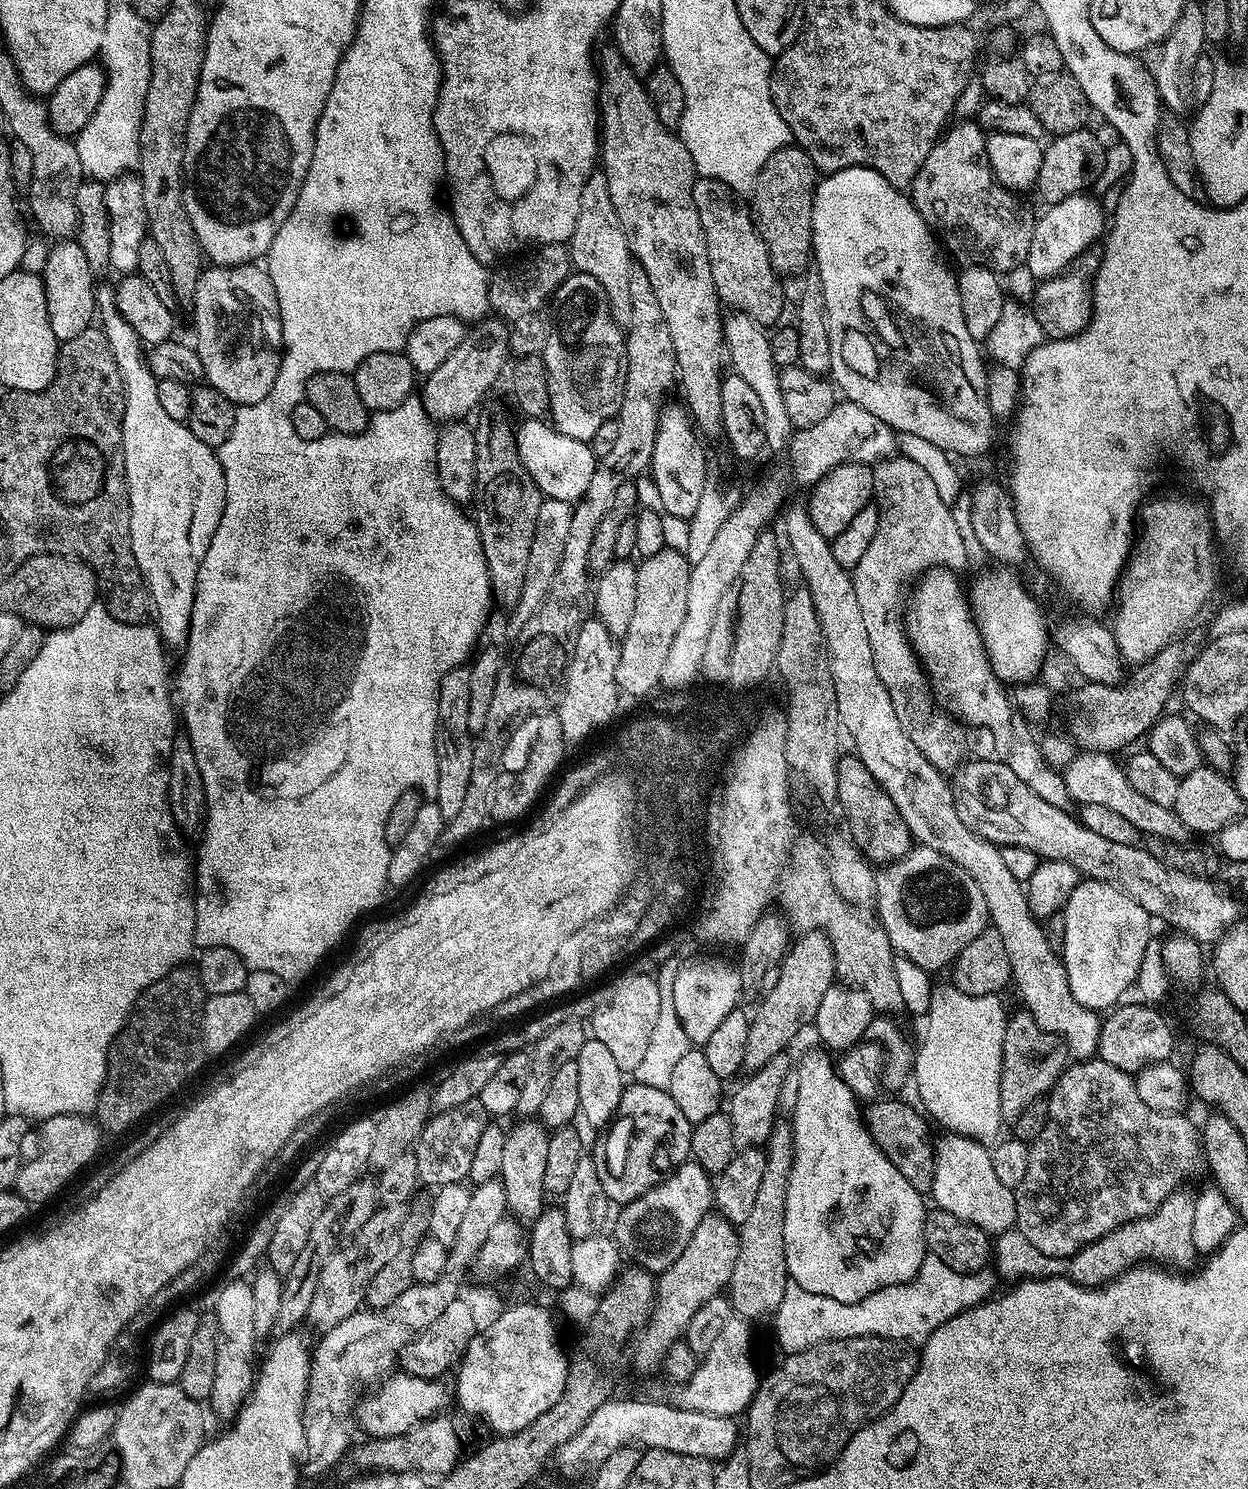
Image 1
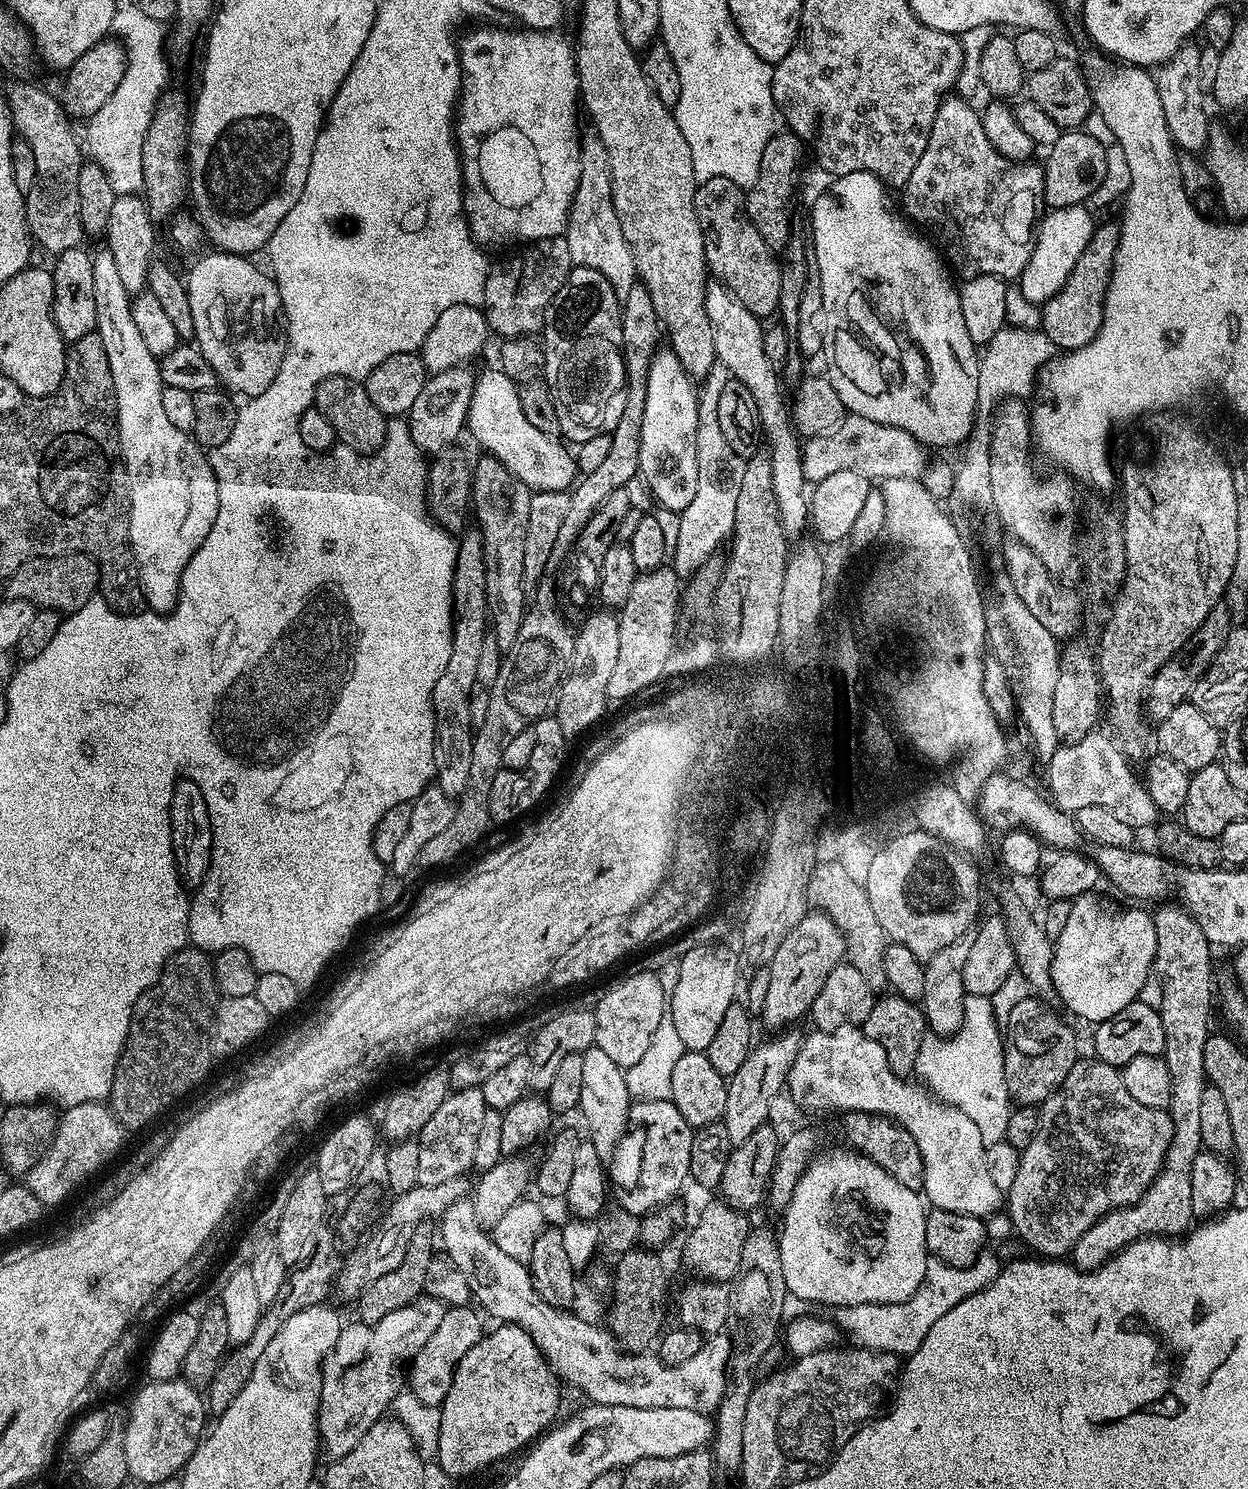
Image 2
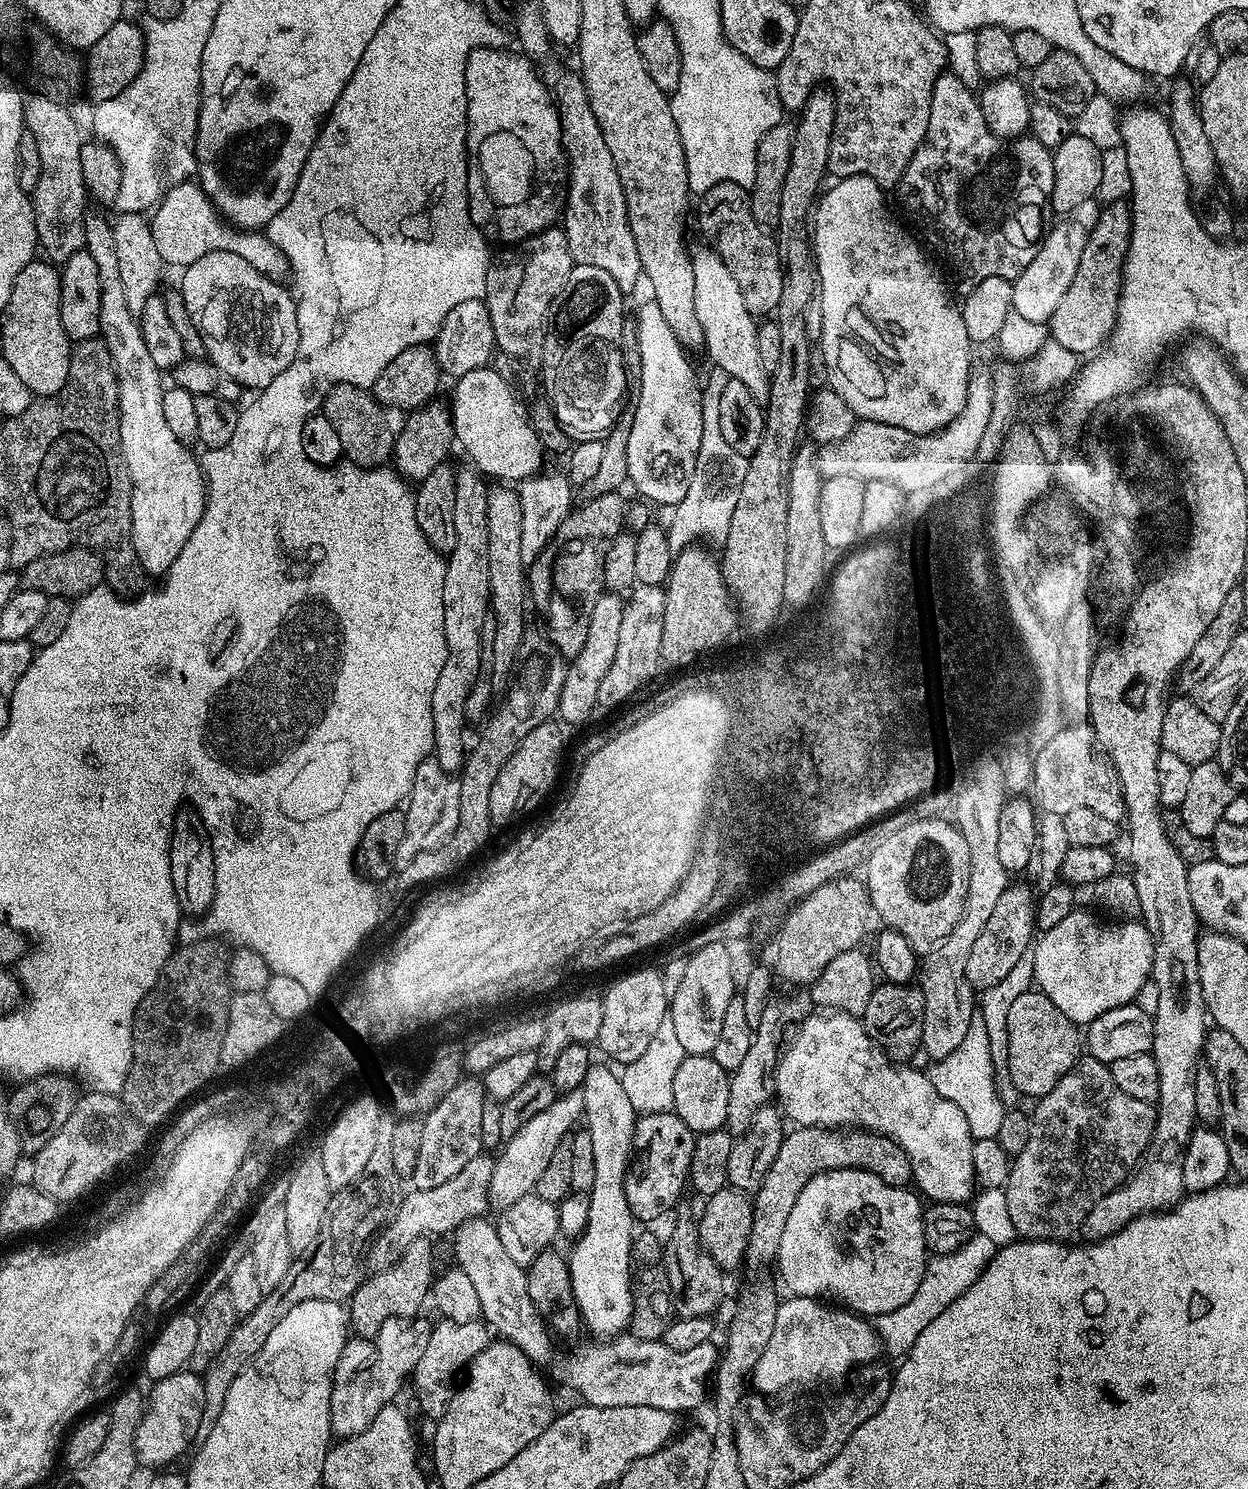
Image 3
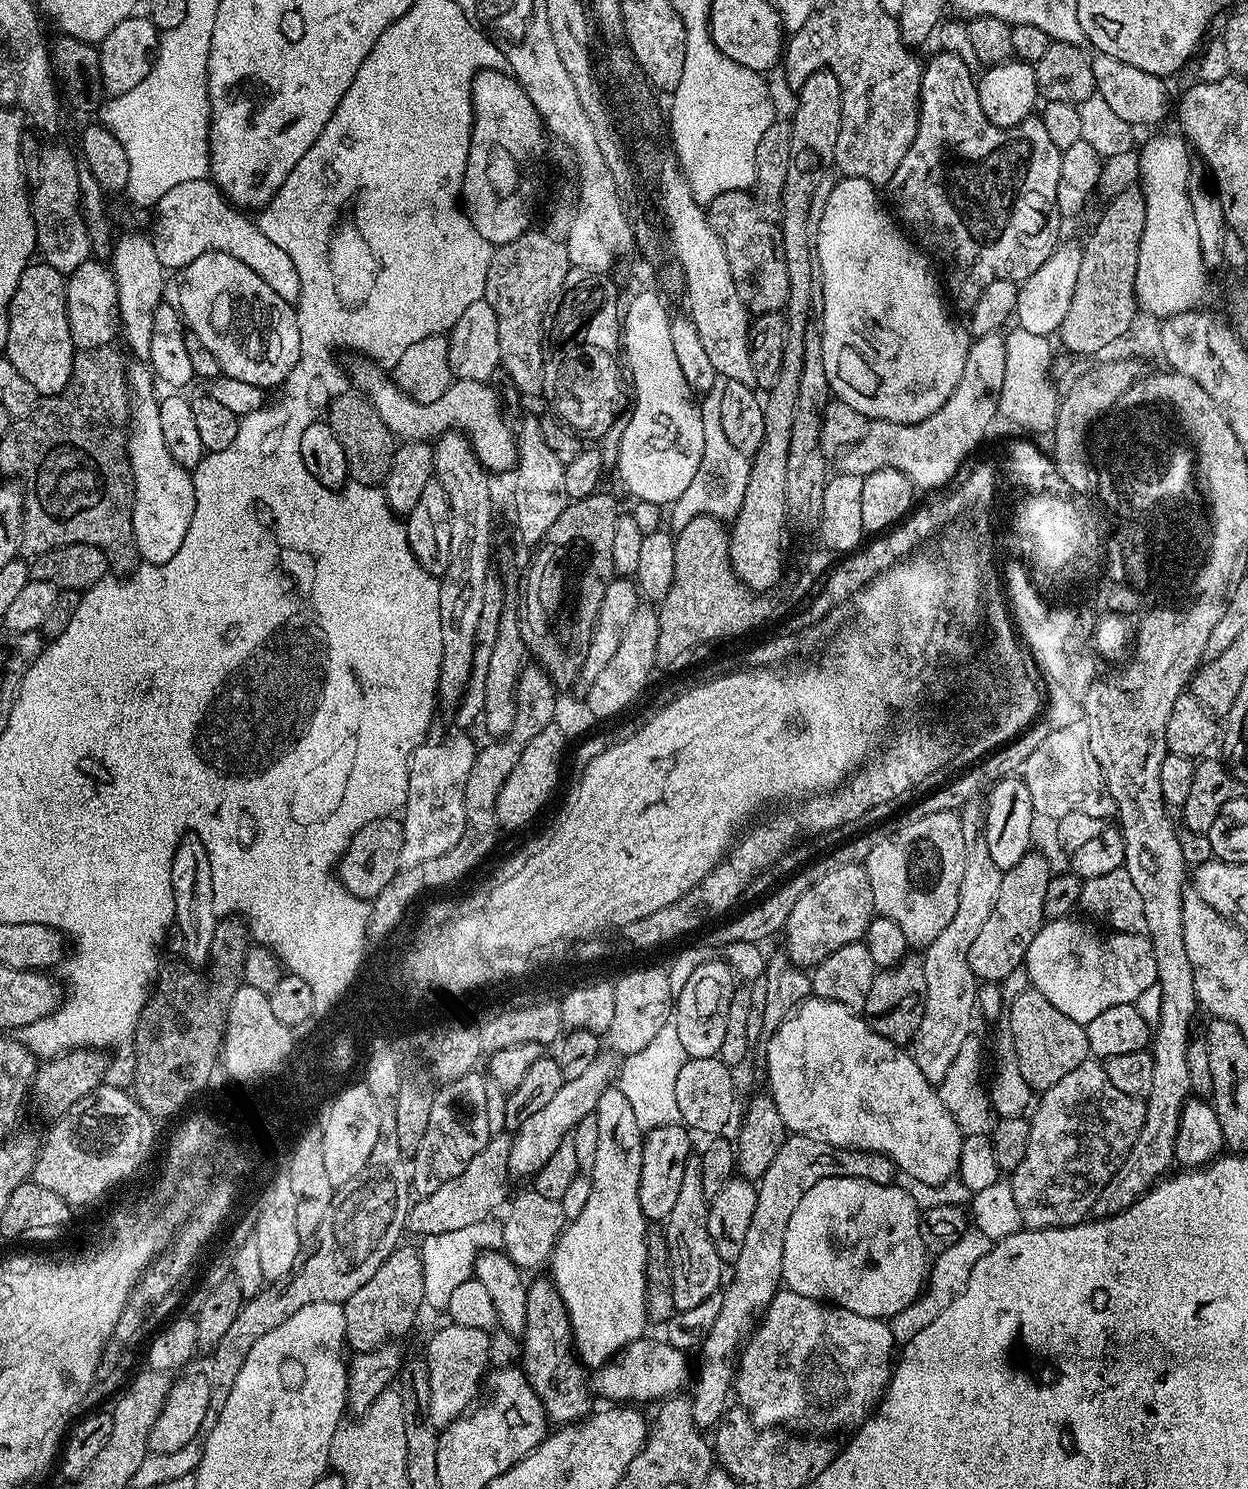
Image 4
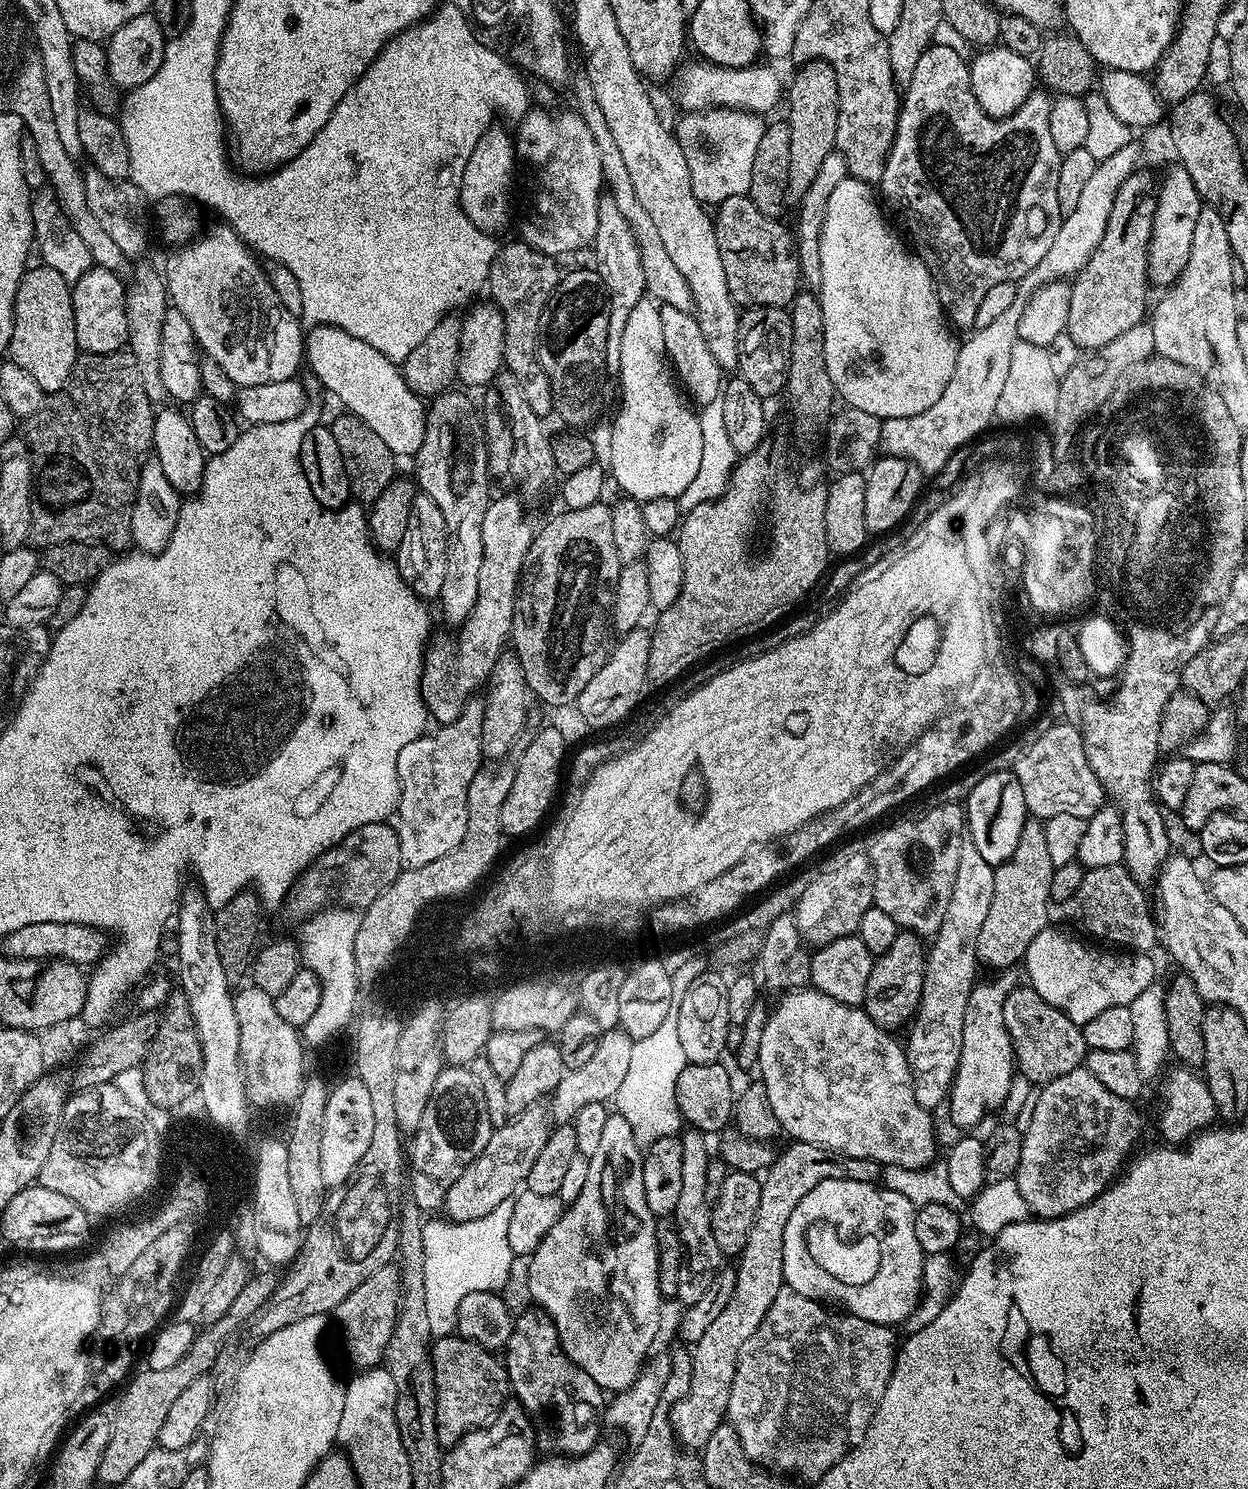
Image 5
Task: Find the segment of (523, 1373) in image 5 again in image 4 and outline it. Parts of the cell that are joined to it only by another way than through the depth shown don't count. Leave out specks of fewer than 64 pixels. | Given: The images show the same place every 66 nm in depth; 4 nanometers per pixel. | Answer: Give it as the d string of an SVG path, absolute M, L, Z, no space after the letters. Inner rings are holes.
M551 1279L536 1280L527 1285L526 1318L524 1319L524 1353L518 1361L534 1394L542 1402L545 1414L553 1425L577 1423L593 1411L590 1376L578 1359L572 1343L572 1327L566 1306ZM585 1372L585 1373L584 1373ZM589 1392L589 1393L588 1393Z

